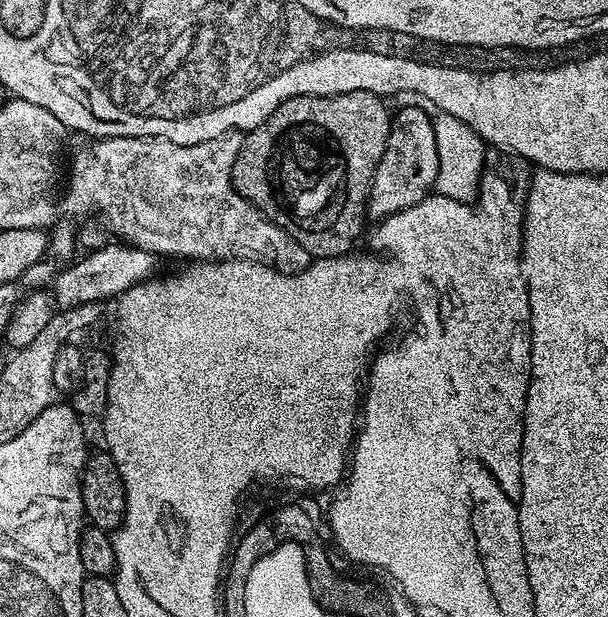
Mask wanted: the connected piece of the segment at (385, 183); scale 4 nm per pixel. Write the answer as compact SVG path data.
M414 104L400 109L399 112L395 111L384 154L370 183L370 198L366 201L367 217L371 221L374 219L374 222L381 222L398 211L404 211L413 204L426 200L433 189L437 173L436 136L431 113L426 113Z

